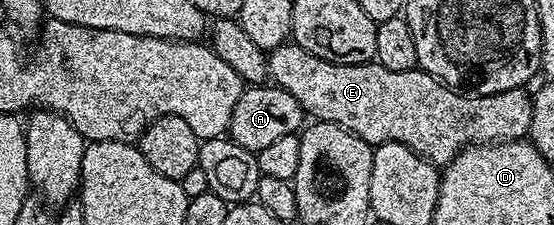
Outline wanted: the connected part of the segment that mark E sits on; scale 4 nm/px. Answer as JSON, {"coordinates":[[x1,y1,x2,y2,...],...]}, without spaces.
{"coordinates":[[293,44,277,46,269,51,268,57,273,85,296,96,303,111,309,117,311,114,311,119,336,124,360,136,360,140,369,142,373,147,385,142,399,142,439,168,445,168,453,162,458,151,467,146,481,146,488,142,517,142,525,139,530,133,532,97,529,93,525,94,527,91,522,88,496,92,488,96,463,94,448,89,443,82,437,82,431,74,426,74,421,68,408,72,388,72,388,68,379,66,377,61,336,64,320,60,320,56,312,56,312,52]]}

